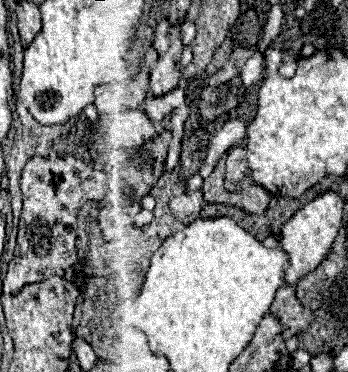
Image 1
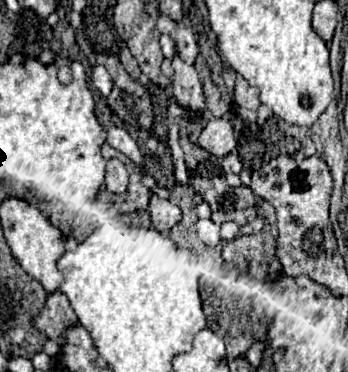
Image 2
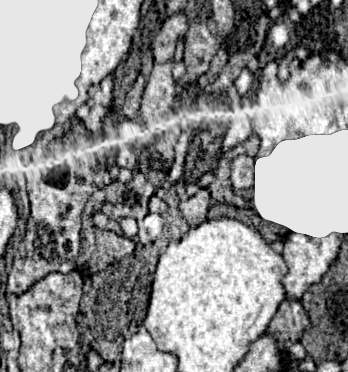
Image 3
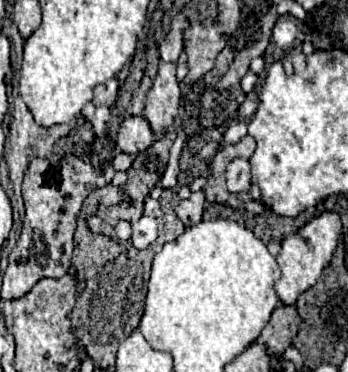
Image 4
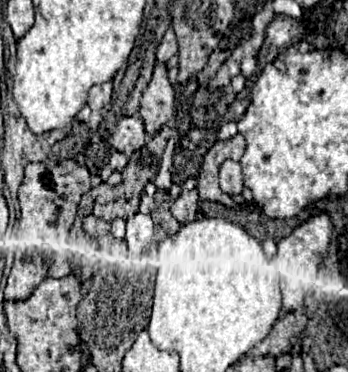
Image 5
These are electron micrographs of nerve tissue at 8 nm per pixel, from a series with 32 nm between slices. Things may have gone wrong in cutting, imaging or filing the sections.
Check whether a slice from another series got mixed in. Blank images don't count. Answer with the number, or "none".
none

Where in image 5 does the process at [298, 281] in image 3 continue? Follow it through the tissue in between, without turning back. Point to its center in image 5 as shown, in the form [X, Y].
[299, 256]

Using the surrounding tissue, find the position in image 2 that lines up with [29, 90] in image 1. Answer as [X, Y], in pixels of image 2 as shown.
[323, 88]

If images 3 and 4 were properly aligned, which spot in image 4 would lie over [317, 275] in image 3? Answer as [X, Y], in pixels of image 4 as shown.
[311, 277]

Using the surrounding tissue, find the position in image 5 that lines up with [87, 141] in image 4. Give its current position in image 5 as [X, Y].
[82, 143]

